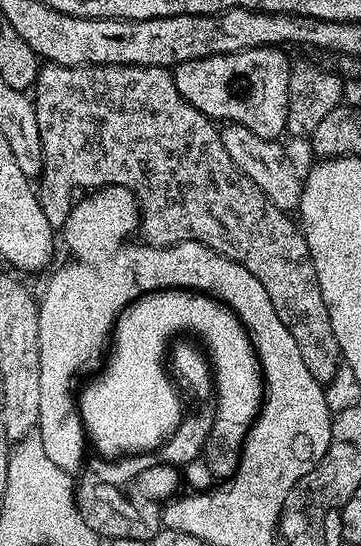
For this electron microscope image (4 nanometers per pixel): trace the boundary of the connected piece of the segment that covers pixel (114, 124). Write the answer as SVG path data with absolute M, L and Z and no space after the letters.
M44 63L40 67L38 78L35 79L33 103L43 151L43 175L38 177L37 191L41 211L45 213L51 229L62 229L63 225L68 223L73 203L71 188L79 188L82 184L88 184L88 189L91 190L102 188L105 184L125 186L135 195L135 201L139 203L137 232L138 235L143 235L140 236L142 243L162 248L177 245L183 240L192 240L209 246L217 254L245 266L245 270L249 270L249 274L253 274L253 278L257 278L257 282L261 282L261 286L265 286L265 294L269 294L269 302L273 302L273 310L277 310L277 318L281 318L281 322L285 322L285 326L289 330L289 334L293 334L293 338L297 338L297 350L301 350L301 359L305 361L309 374L313 374L313 378L317 378L319 384L326 386L330 383L340 368L341 357L337 338L333 334L333 322L329 322L329 310L325 306L325 298L321 294L321 286L317 282L317 270L313 266L313 258L309 254L309 246L305 242L300 225L295 220L291 221L292 217L288 213L273 206L273 202L269 202L266 194L235 165L233 158L229 158L225 146L221 146L219 128L208 116L201 114L189 102L185 102L185 98L181 98L175 85L175 77L168 69L157 66L133 66L132 64L85 64L81 68L74 68L73 66Z

